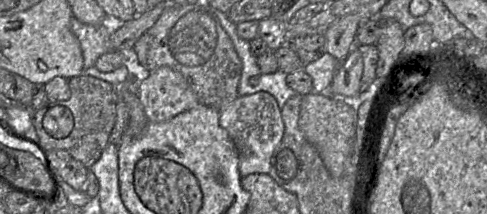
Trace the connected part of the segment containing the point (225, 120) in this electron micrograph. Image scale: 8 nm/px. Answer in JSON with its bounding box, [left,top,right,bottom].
[219,91,284,177]

